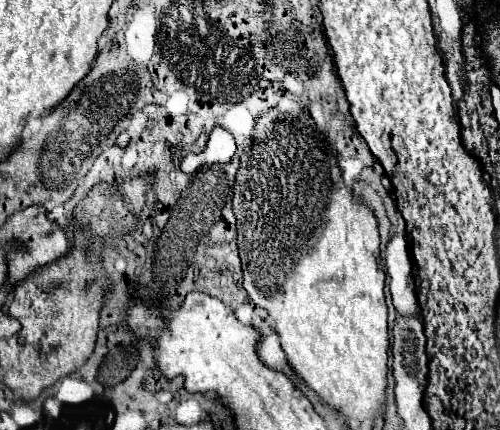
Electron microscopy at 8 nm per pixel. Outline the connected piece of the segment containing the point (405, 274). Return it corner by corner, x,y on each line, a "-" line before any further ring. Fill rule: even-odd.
402,232
394,234
386,248
386,270
390,274
390,292
394,308
400,316
418,316
420,306
416,300
414,278
412,278
412,260
408,252
408,242

